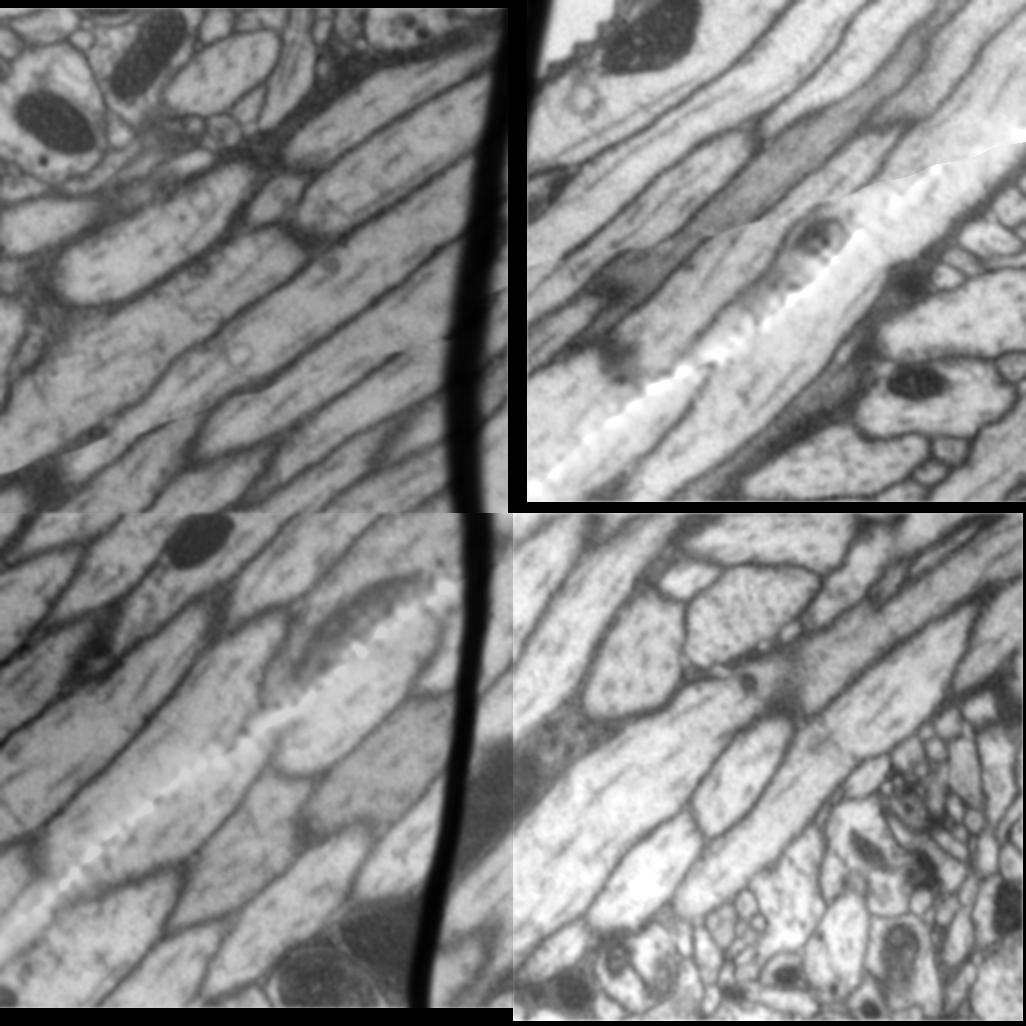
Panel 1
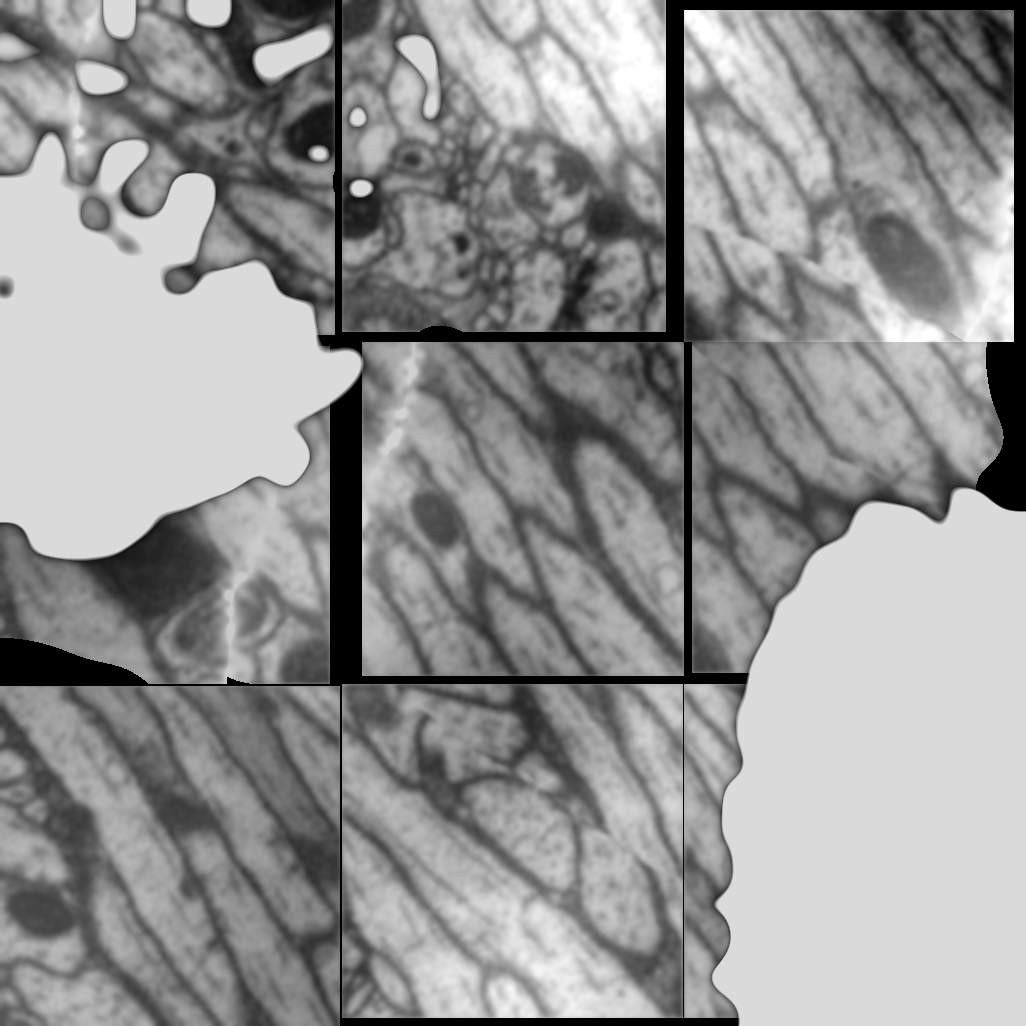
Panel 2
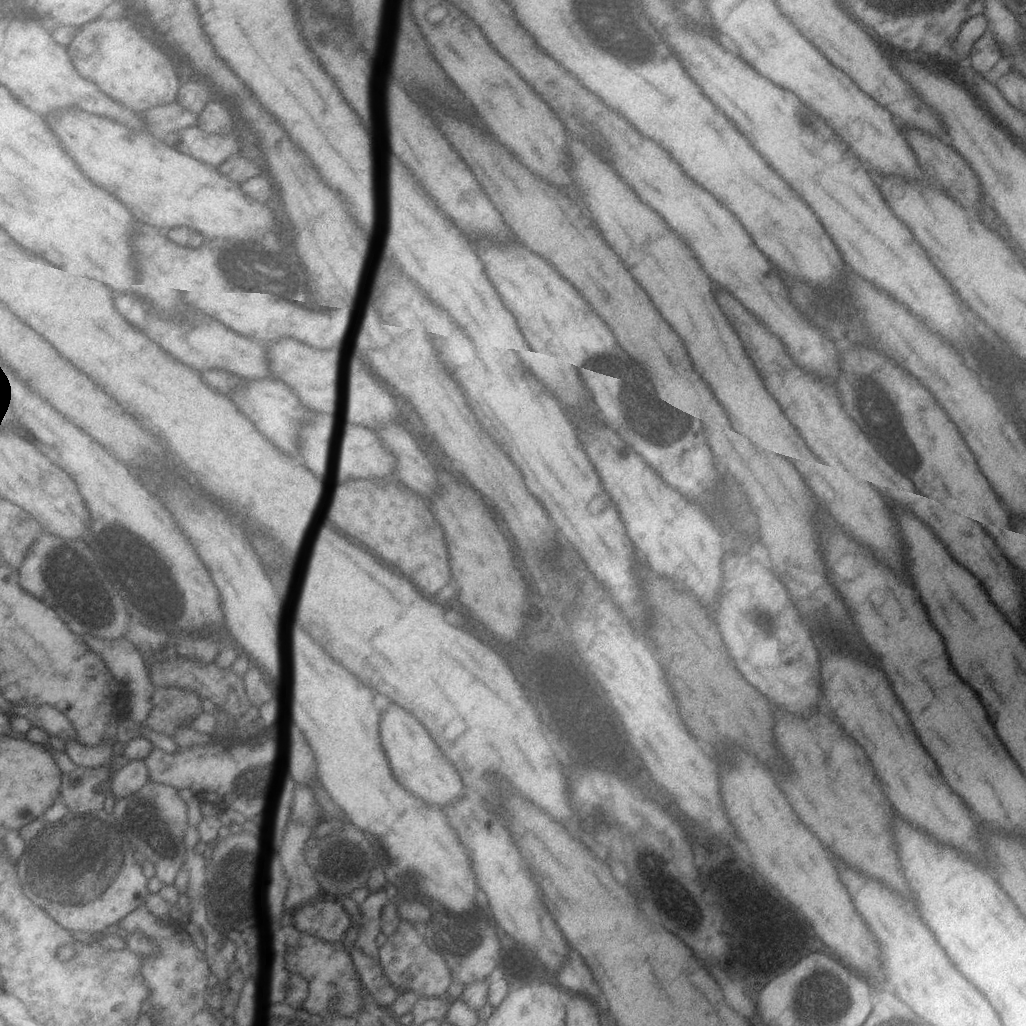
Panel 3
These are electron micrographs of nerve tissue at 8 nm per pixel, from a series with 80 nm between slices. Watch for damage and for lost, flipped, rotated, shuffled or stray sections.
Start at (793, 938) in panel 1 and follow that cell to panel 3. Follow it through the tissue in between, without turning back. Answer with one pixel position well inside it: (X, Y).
(304, 889)

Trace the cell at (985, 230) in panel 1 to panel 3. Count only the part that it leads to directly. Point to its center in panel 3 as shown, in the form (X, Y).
(196, 142)

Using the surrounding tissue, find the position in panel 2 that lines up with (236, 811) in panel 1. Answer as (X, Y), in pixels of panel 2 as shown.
(699, 436)

